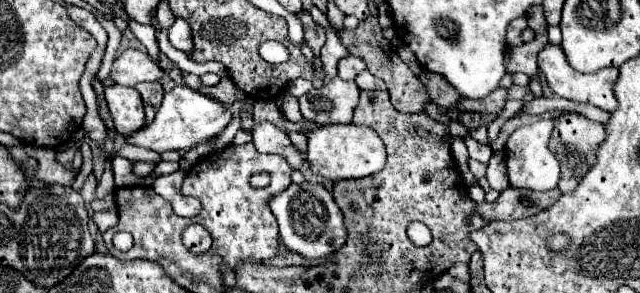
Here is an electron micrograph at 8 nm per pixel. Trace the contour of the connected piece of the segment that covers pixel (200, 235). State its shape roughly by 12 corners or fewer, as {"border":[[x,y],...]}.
{"border":[[188,226],[182,240],[190,252],[204,252],[212,246],[210,232]]}

